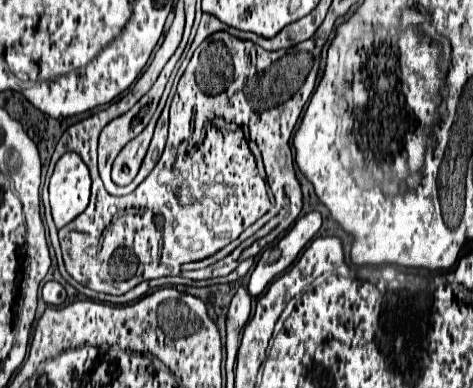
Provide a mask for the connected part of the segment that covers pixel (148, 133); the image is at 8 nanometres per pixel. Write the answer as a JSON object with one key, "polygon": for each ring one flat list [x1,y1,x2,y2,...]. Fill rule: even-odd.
{"polygon":[[156,116,150,120,150,124,144,128,144,132,140,132,134,140,130,140,128,146,124,146,122,152,116,156,114,166,112,166,114,184,128,186,136,178,138,168,142,164,142,158,144,158,144,154,148,150,148,144,152,140,154,124,156,124]]}

